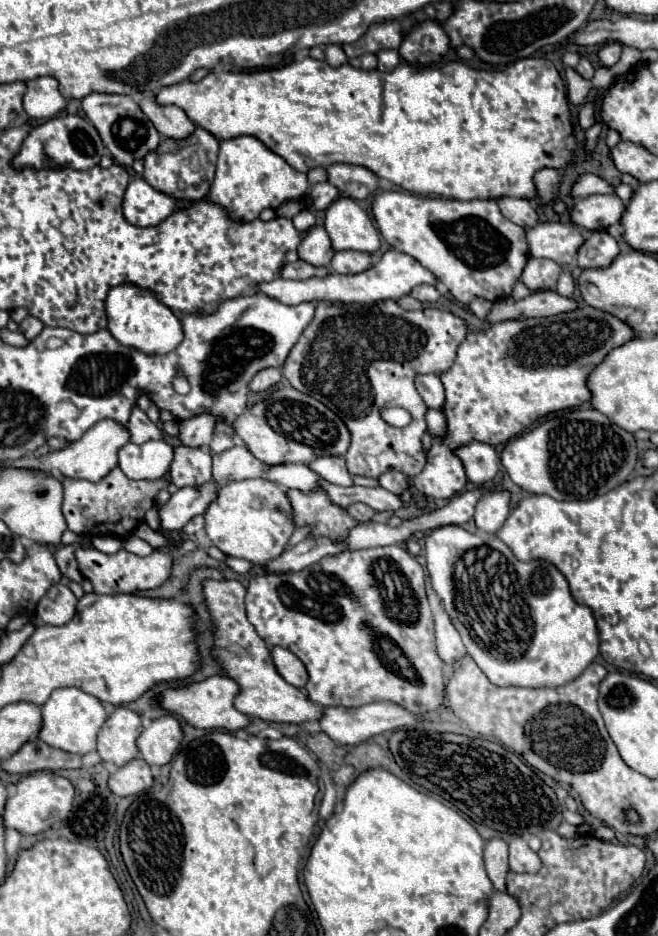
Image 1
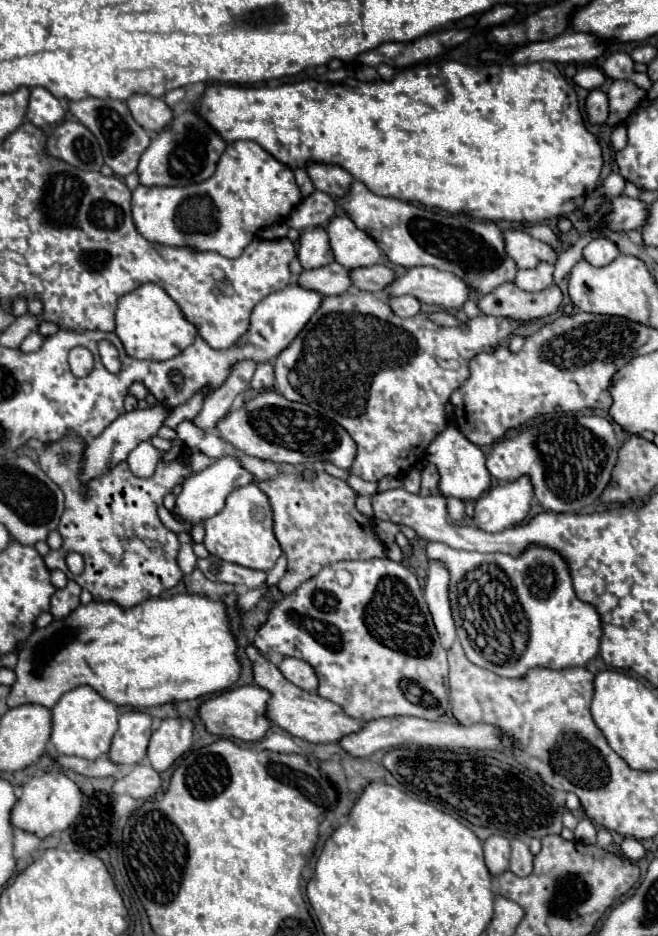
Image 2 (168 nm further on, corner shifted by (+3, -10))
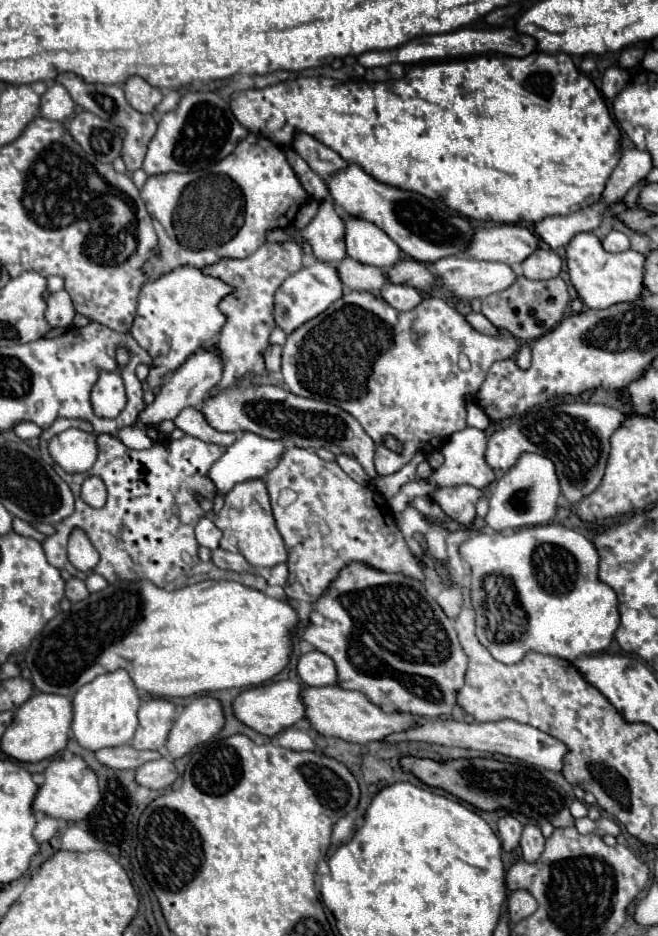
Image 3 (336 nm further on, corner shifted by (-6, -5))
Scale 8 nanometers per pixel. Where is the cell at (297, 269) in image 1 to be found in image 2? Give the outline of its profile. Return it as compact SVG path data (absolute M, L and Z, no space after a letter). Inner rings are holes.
M332 262L316 270L304 270L298 276L298 286L302 286L304 290L314 290L322 296L344 294L350 288L348 270L338 262Z

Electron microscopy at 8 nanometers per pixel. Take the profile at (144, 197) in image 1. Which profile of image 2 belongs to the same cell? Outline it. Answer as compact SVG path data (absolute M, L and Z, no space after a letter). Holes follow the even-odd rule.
M252 140L226 146L212 178L192 186L138 186L132 192L132 218L138 232L158 244L188 246L238 258L260 228L284 222L302 200L294 172Z

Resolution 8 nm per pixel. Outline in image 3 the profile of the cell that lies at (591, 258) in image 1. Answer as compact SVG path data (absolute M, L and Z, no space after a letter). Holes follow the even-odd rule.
M611 231L605 239L603 239L603 247L611 253L619 253L619 251L625 251L629 249L629 239L625 233L621 231Z

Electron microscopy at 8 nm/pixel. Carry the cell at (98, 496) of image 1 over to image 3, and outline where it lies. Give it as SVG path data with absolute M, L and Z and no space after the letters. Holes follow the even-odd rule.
M59 417L39 437L41 457L57 471L57 475L71 487L75 495L75 513L55 523L55 533L41 541L47 561L57 569L67 569L73 577L85 579L85 573L77 571L67 559L67 537L71 529L81 527L101 555L101 561L95 565L95 573L103 575L109 583L147 579L163 587L169 581L187 575L189 569L199 563L199 543L193 529L197 521L205 517L205 511L197 503L195 495L203 495L209 501L213 501L217 495L217 487L209 479L209 469L225 453L225 447L183 435L177 441L155 441L151 449L135 451L125 447L113 435L99 435L99 457L93 469L89 469L89 473L69 475L59 469L47 451L49 439L69 427L91 431L89 421ZM89 475L99 475L107 487L107 503L101 509L89 507L79 497L81 483Z

